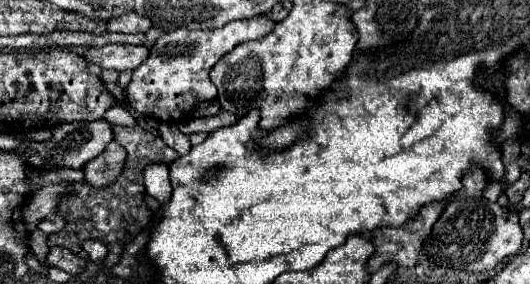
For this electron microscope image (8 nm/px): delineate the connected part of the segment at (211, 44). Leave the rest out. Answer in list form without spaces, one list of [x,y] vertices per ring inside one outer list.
[[[254,16],[252,20],[234,20],[214,30],[176,28],[166,32],[150,48],[148,60],[134,70],[132,82],[126,88],[126,96],[130,98],[128,108],[138,114],[154,114],[162,122],[182,120],[196,104],[217,99],[217,88],[208,80],[210,68],[234,46],[262,38],[270,34],[272,28],[274,22],[268,16]]]

